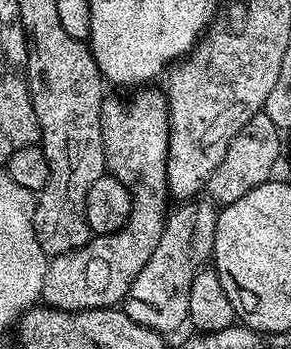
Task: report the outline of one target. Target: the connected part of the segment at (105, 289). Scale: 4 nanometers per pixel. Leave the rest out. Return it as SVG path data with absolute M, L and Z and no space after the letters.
M157 88L140 89L134 100L123 102L113 96L106 97L101 104L101 131L103 132L106 171L116 176L132 193L133 210L127 226L119 232L96 235L87 245L69 253L54 255L44 273L42 301L55 310L79 311L110 309L122 303L130 290L135 276L150 260L163 234L165 220L169 214L167 200L171 195L166 184L167 144L170 138L168 97Z

